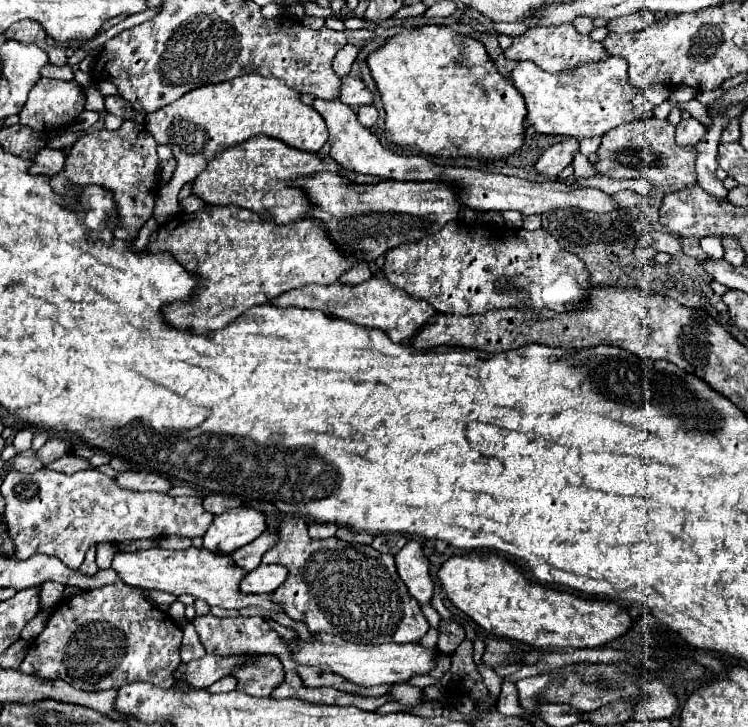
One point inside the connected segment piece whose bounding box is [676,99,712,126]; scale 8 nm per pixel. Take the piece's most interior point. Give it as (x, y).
(694, 107)

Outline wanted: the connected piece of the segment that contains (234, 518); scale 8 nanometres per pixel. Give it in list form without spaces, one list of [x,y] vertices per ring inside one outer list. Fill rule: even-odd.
[[[239,507],[215,517],[203,537],[203,547],[213,553],[229,555],[235,549],[255,541],[267,529],[265,515],[261,511]]]

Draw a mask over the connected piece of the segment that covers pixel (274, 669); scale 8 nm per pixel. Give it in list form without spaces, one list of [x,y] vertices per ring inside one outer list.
[[[273,655],[259,657],[253,665],[237,671],[237,691],[253,697],[267,697],[283,681],[283,665]]]

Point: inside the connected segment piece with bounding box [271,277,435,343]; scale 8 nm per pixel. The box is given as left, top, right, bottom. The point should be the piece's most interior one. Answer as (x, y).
(376, 303)

